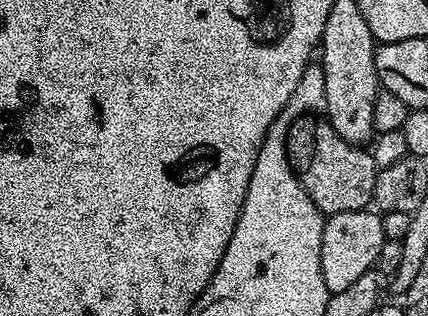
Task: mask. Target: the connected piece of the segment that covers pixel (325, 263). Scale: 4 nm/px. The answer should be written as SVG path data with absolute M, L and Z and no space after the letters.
M362 210L328 217L321 243L321 269L323 282L330 294L347 290L347 286L352 286L358 278L363 278L363 274L374 271L384 241L383 222L376 211Z

